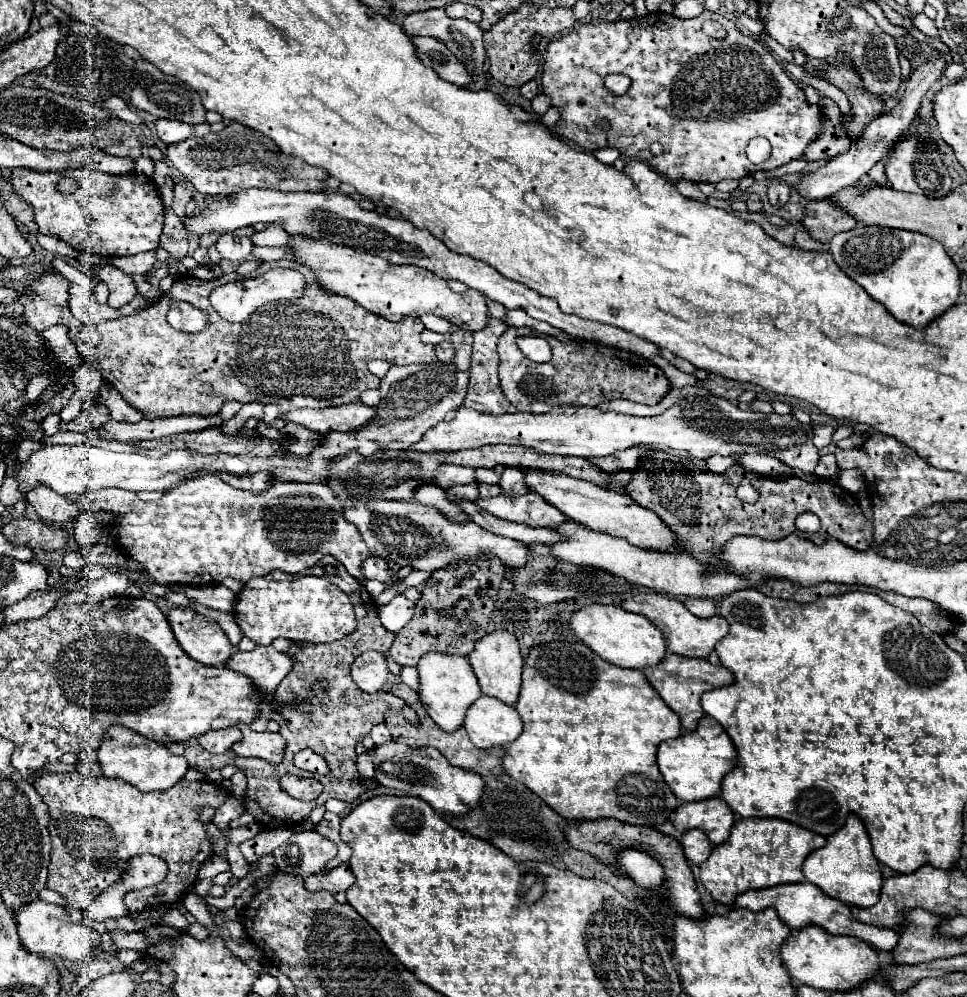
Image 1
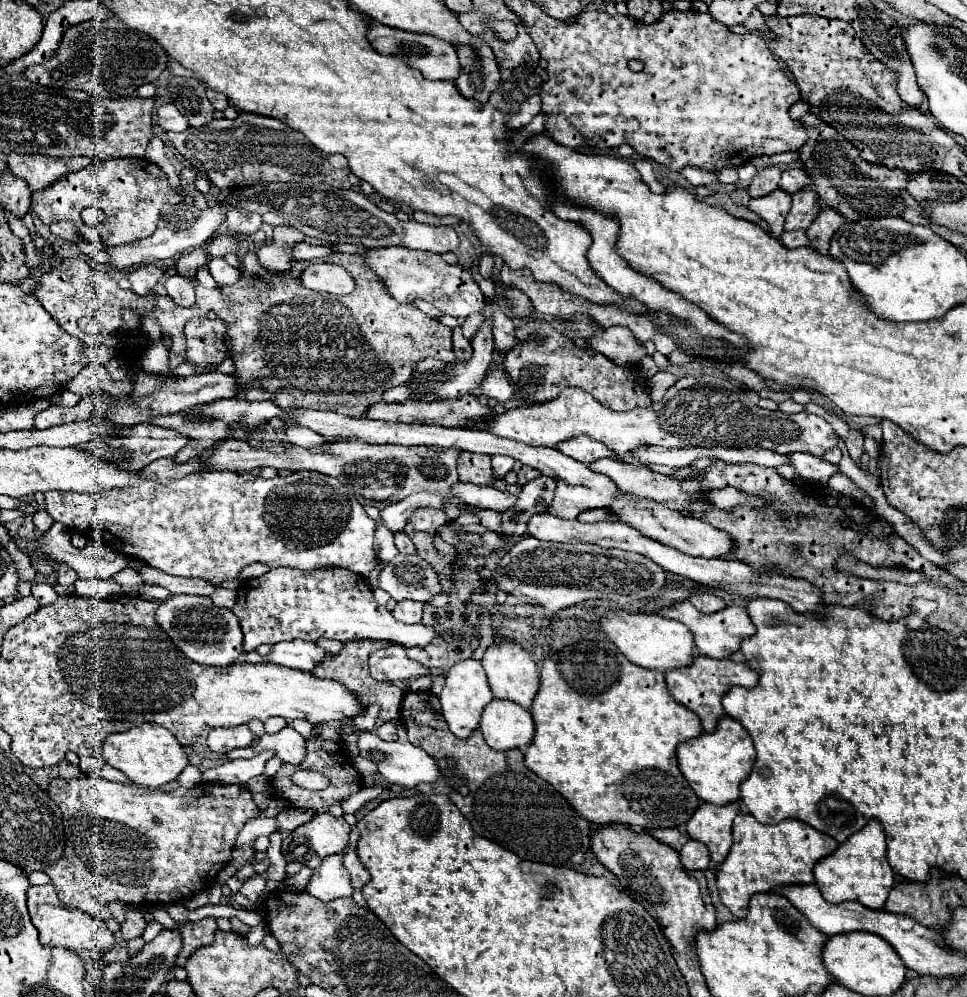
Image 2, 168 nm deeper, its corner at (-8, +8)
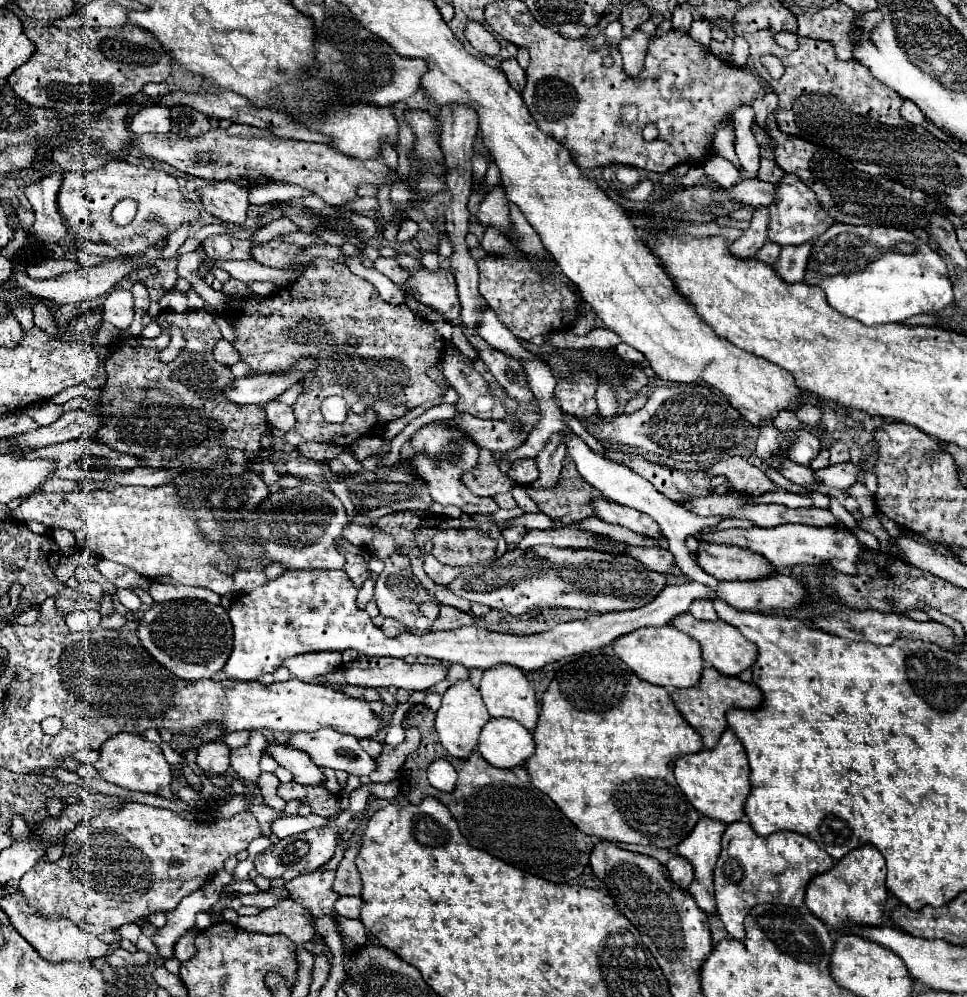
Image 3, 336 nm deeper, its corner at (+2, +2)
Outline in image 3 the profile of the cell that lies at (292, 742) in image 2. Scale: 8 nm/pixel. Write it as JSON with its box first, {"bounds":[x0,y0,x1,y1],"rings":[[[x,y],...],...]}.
{"bounds":[266,742,326,786],"rings":[[[272,742],[268,748],[266,748],[280,766],[288,768],[292,774],[294,774],[294,782],[298,784],[304,784],[304,786],[318,786],[318,784],[324,784],[326,782],[326,776],[324,772],[310,760],[310,756],[302,750],[292,750],[284,744],[276,744]]]}

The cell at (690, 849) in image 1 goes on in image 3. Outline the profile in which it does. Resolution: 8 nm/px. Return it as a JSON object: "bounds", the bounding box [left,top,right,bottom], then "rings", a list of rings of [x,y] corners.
{"bounds":[666,856,694,890],"rings":[[[672,856],[672,858],[668,860],[666,868],[668,868],[668,874],[670,874],[672,882],[674,882],[678,888],[686,890],[686,888],[690,886],[690,882],[692,882],[692,878],[694,878],[694,868],[690,866],[690,862],[688,862],[686,858],[682,858],[682,856]]]}

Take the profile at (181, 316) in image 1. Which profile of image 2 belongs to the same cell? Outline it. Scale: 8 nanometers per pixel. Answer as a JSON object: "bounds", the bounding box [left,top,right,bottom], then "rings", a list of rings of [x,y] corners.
{"bounds":[166,274,196,306],"rings":[[[174,274],[174,276],[168,276],[166,278],[166,292],[168,296],[180,304],[180,306],[194,306],[196,302],[196,294],[194,294],[194,286],[190,282],[190,278],[186,276],[180,276],[180,274]]]}

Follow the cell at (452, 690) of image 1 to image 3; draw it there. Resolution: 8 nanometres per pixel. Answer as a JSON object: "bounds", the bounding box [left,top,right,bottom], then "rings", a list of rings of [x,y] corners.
{"bounds":[436,680,490,760],"rings":[[[460,680],[452,688],[448,688],[442,698],[442,706],[436,712],[436,732],[442,746],[448,750],[450,756],[466,760],[476,750],[478,736],[482,732],[482,726],[488,720],[490,720],[490,714],[480,698],[480,692],[472,686],[470,680]]]}

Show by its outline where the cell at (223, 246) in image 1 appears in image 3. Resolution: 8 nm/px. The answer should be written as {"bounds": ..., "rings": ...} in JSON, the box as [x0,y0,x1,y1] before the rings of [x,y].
{"bounds":[196,182,248,224],"rings":[[[210,182],[204,184],[202,188],[196,190],[200,202],[204,204],[204,210],[218,216],[224,222],[234,222],[234,224],[244,224],[246,212],[248,212],[248,190],[242,186],[234,186],[234,182]]]}

